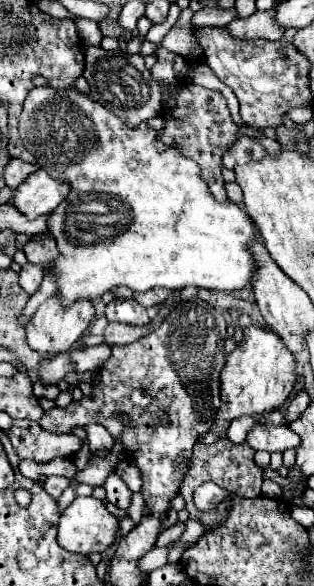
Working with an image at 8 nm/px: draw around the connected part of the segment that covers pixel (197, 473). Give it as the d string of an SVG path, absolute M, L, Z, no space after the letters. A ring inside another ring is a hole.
M223 437L223 439L219 439L217 443L211 443L211 445L195 443L189 465L185 467L183 483L179 487L179 493L185 499L185 511L189 513L189 517L203 521L201 511L197 511L195 505L193 505L193 489L199 487L205 481L213 481L219 487L227 489L229 493L237 493L241 497L259 497L261 495L261 483L263 483L263 469L255 463L253 455L255 455L255 451L249 449L249 445L245 445L245 443L237 445L237 443L229 441L227 437Z

